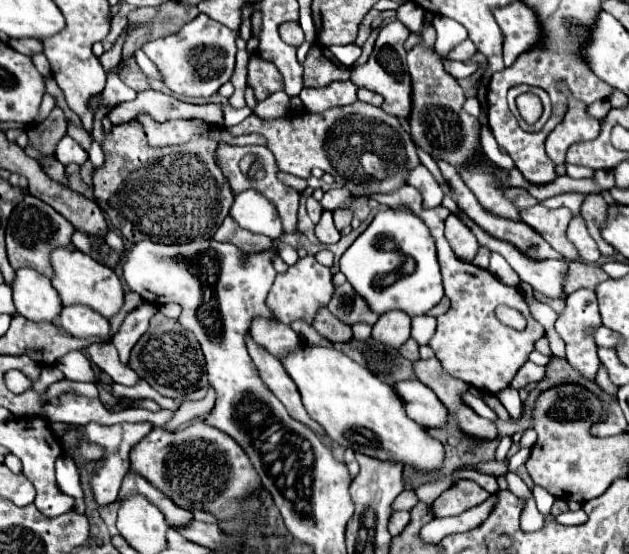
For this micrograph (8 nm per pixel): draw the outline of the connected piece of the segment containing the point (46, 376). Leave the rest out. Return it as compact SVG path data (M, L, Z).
M43 366L41 376L39 376L39 380L35 382L37 394L39 394L39 396L45 396L45 390L47 390L53 382L59 382L59 380L63 380L63 378L65 378L65 376L63 376L63 372L61 372L57 366Z

